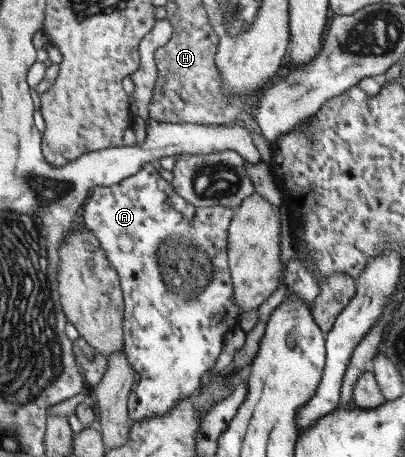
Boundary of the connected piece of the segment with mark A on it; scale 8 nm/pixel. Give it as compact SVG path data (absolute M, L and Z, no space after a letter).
M144 163L136 174L122 180L122 182L110 186L97 186L90 191L83 208L81 209L85 226L92 230L94 235L100 241L100 247L104 249L108 261L116 269L122 289L125 314L123 317L124 332L124 353L128 357L128 363L134 369L137 376L137 382L133 386L128 398L128 416L132 422L142 421L146 417L154 417L154 415L162 415L166 411L172 409L180 399L192 395L201 388L202 378L208 374L210 368L214 368L214 364L224 348L224 338L226 333L230 333L239 324L240 309L234 304L234 287L230 276L228 266L228 230L231 224L231 218L236 212L235 208L228 206L214 205L198 208L190 201L179 196L174 189L173 183L167 182L160 173L154 168L152 163Z

